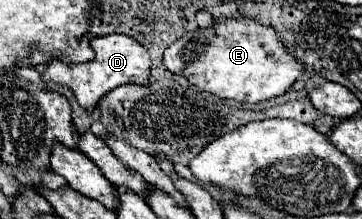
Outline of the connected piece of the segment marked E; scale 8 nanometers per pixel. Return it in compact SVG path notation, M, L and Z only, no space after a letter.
M239 18L185 34L165 50L163 64L169 72L185 76L195 88L243 104L259 104L285 94L303 70L271 28Z

